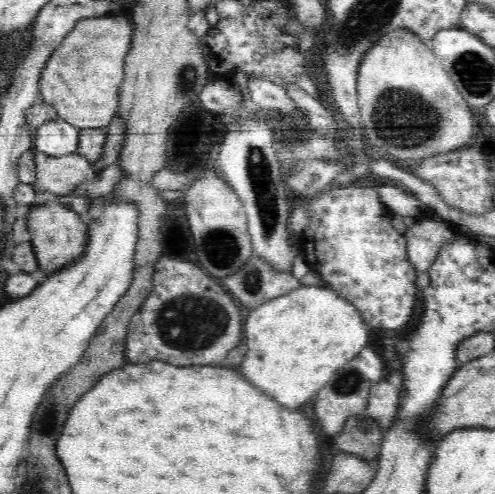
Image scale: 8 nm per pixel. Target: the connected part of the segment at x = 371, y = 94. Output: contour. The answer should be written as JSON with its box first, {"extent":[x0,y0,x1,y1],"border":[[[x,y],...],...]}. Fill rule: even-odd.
{"extent":[357,29,475,159],"border":[[[394,29],[382,35],[362,57],[357,102],[370,145],[392,159],[431,158],[473,142],[475,126],[470,106],[430,45],[407,29]]]}

